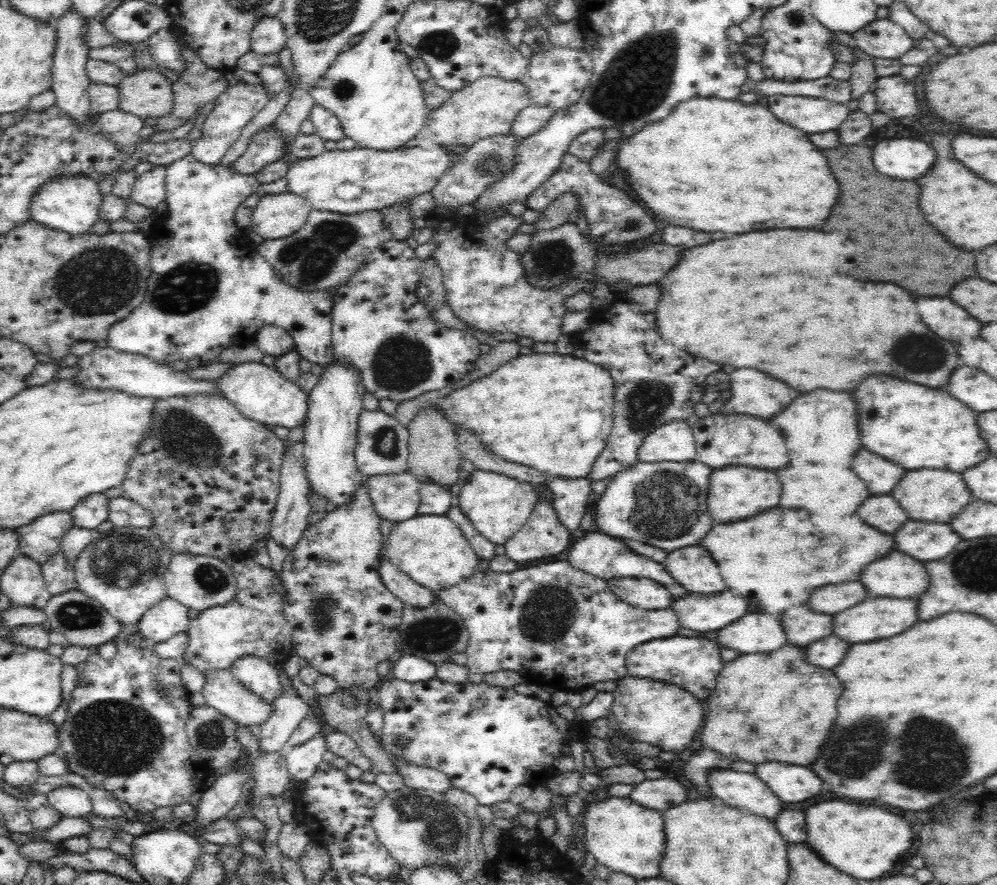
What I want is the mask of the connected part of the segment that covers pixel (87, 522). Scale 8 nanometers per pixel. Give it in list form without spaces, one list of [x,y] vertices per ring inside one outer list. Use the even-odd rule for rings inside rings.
[[[92,494],[78,502],[69,512],[73,519],[73,527],[94,530],[109,520],[109,499],[104,494]]]

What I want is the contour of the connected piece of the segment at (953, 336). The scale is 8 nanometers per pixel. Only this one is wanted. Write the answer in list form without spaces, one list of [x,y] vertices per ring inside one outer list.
[[[920,298],[916,300],[916,308],[922,316],[922,322],[934,334],[950,340],[952,344],[976,338],[976,330],[980,330],[980,324],[970,318],[966,310],[954,306],[948,298]]]

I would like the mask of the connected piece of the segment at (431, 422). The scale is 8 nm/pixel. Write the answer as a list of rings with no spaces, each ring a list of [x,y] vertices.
[[[426,407],[418,412],[407,427],[409,440],[406,470],[422,483],[432,482],[450,489],[459,480],[458,475],[463,460],[460,449],[457,447],[457,434],[452,425],[446,421],[442,411],[438,411],[436,407]]]

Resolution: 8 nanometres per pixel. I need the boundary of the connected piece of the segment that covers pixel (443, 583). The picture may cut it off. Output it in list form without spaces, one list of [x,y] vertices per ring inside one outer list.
[[[417,515],[396,523],[390,530],[388,540],[383,544],[386,558],[407,574],[414,582],[437,593],[442,589],[472,576],[478,568],[478,556],[468,545],[462,531],[444,515]]]

